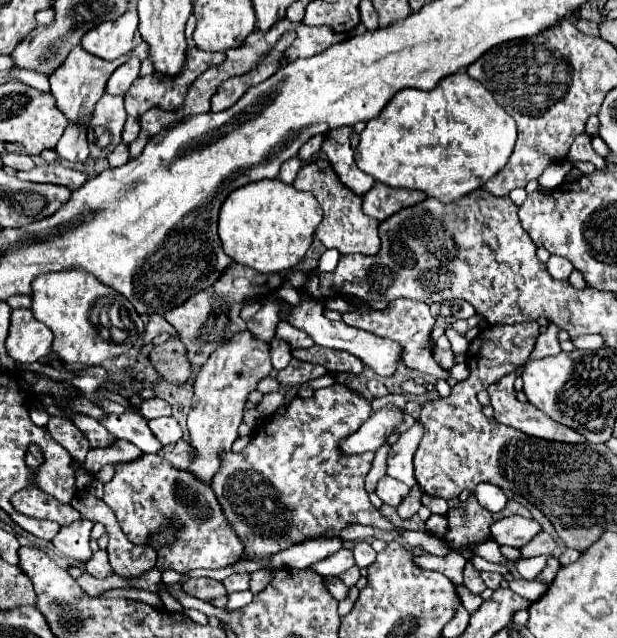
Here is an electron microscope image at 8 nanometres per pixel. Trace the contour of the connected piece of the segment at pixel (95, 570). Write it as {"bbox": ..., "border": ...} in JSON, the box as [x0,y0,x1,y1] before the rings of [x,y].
{"bbox":[84,549,112,579],"border":[[[102,549],[96,551],[96,553],[90,557],[90,563],[84,565],[84,569],[86,569],[90,575],[98,577],[98,579],[108,577],[108,575],[112,573],[112,567],[110,567],[110,563],[108,563],[108,555],[106,555],[106,551],[102,551]]]}

